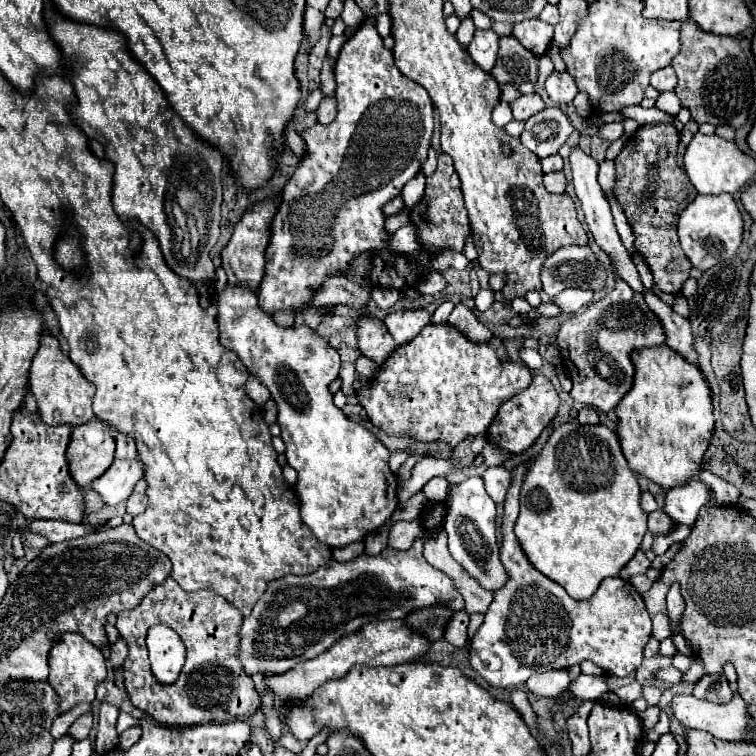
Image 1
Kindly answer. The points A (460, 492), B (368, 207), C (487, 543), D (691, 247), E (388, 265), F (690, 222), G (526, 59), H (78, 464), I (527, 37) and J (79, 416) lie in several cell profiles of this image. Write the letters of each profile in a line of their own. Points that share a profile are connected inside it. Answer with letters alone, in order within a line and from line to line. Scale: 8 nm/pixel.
A C
B E
D F
G
H
I
J

